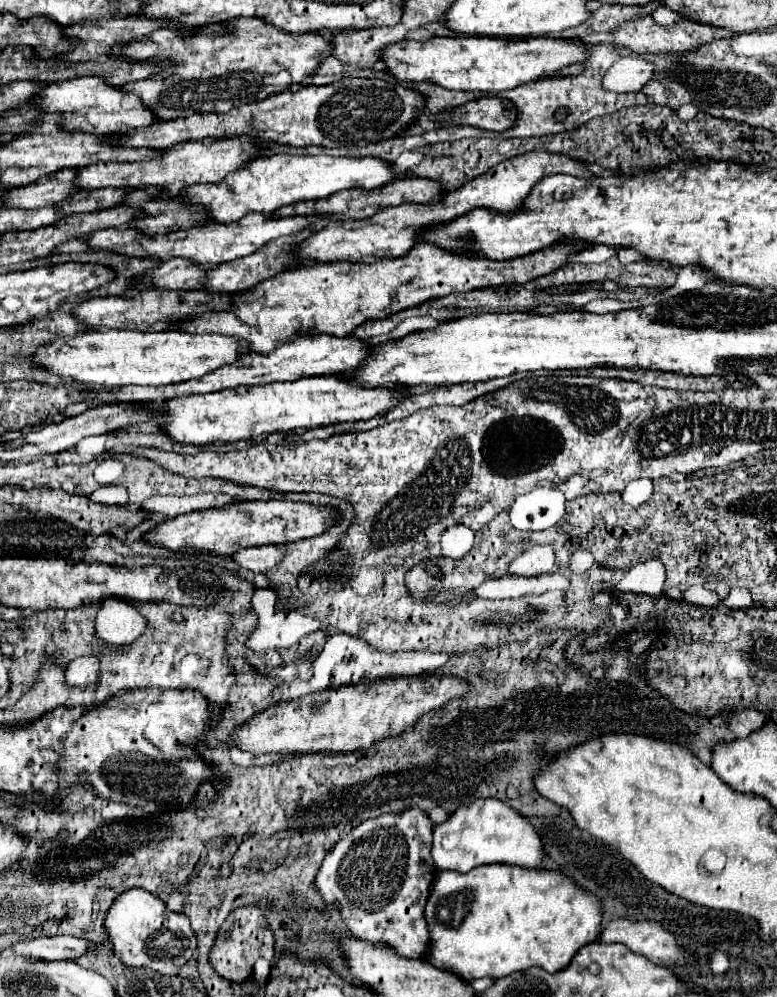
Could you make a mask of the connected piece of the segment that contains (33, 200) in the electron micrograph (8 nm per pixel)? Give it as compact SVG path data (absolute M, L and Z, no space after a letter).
M60 169L56 173L40 177L38 181L34 181L30 185L8 189L2 197L2 203L8 209L50 207L50 205L54 205L54 203L58 203L78 191L72 185L74 177L76 177L74 169Z

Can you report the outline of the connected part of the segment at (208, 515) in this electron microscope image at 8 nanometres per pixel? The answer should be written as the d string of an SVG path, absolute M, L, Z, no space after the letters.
M236 501L224 507L212 507L204 511L192 511L166 519L156 525L142 539L150 545L166 547L170 551L182 551L186 547L206 551L210 555L232 555L244 547L260 545L286 545L298 539L314 537L334 523L334 509L292 501Z

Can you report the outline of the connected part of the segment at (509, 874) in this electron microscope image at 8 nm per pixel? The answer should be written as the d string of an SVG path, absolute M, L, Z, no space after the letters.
M480 865L470 873L442 871L436 875L426 905L426 921L432 935L428 959L434 967L448 969L466 981L478 977L500 979L530 967L542 967L548 973L566 969L578 949L600 939L602 905L594 893L584 887L580 889L560 871L524 869L518 865Z

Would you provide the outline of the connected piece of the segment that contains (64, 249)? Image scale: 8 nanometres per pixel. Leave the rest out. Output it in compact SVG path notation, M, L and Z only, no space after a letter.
M75 238L56 246L53 249L51 255L81 253L90 250L92 250L92 248L88 245L88 243L86 243L86 241L82 240L82 238Z

